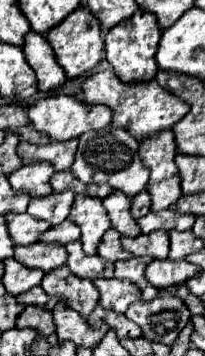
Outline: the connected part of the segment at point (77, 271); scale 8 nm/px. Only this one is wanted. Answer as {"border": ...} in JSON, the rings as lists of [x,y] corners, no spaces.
{"border":[[[71,242],[67,246],[67,254],[69,254],[67,266],[75,276],[87,278],[87,280],[113,278],[113,264],[107,262],[107,260],[101,260],[97,254],[95,256],[85,256],[79,242]]]}

